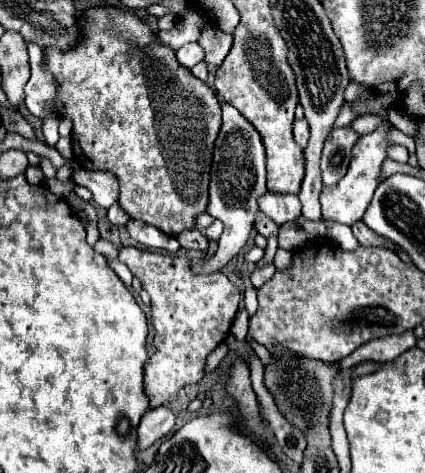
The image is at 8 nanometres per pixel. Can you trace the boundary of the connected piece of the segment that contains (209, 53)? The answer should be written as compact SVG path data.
M209 22L205 26L205 32L199 38L199 44L205 50L205 62L219 66L225 60L225 56L229 54L229 50L231 50L233 36L231 34L225 34L215 24Z

